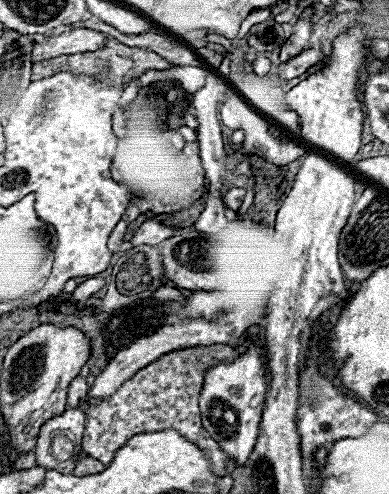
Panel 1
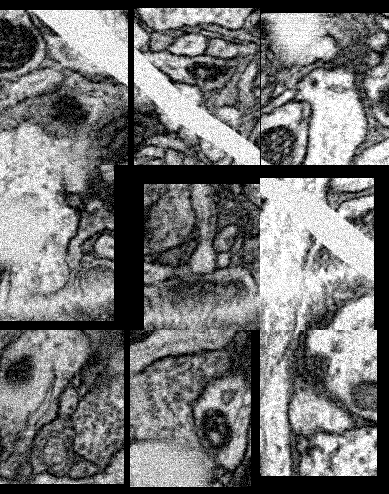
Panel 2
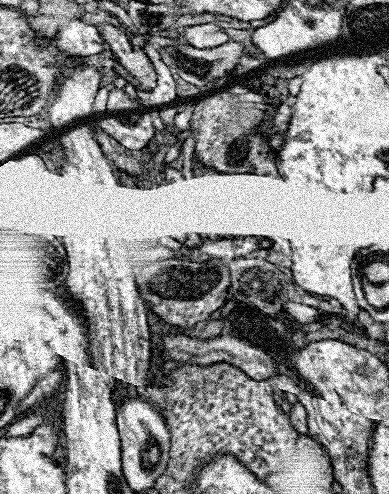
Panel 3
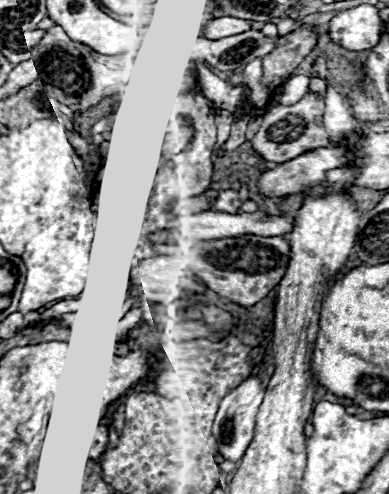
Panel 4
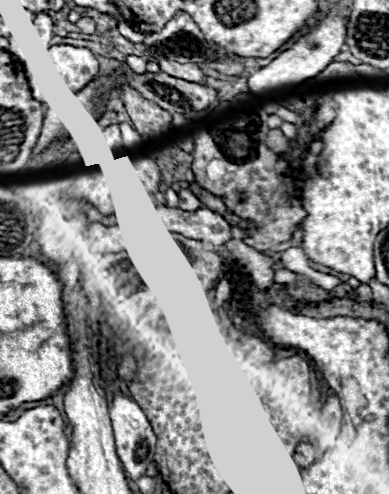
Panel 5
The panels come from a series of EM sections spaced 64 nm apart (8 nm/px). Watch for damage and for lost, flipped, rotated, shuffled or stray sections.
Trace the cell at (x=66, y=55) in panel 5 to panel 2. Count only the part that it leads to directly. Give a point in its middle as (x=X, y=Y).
(x=322, y=49)

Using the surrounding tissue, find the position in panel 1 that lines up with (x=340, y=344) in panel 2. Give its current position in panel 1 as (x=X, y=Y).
(x=354, y=349)

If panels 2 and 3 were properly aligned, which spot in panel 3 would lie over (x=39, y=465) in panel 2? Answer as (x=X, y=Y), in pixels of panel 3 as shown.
(x=327, y=481)

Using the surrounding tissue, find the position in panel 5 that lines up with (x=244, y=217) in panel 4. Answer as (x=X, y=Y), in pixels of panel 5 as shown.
(x=174, y=212)

